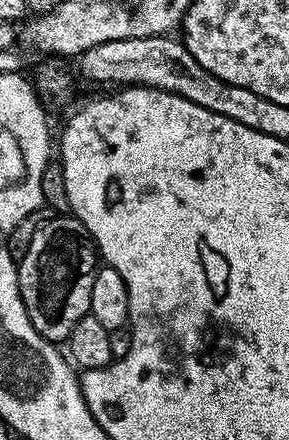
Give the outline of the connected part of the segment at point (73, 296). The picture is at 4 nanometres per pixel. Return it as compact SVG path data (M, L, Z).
M55 214L46 220L33 234L33 242L29 242L29 250L25 250L25 258L17 261L19 269L19 293L25 302L25 310L33 322L33 326L46 340L52 342L70 341L73 326L81 322L81 318L91 311L89 297L93 291L95 271L101 267L97 255L95 241L85 230L85 226L73 214Z

